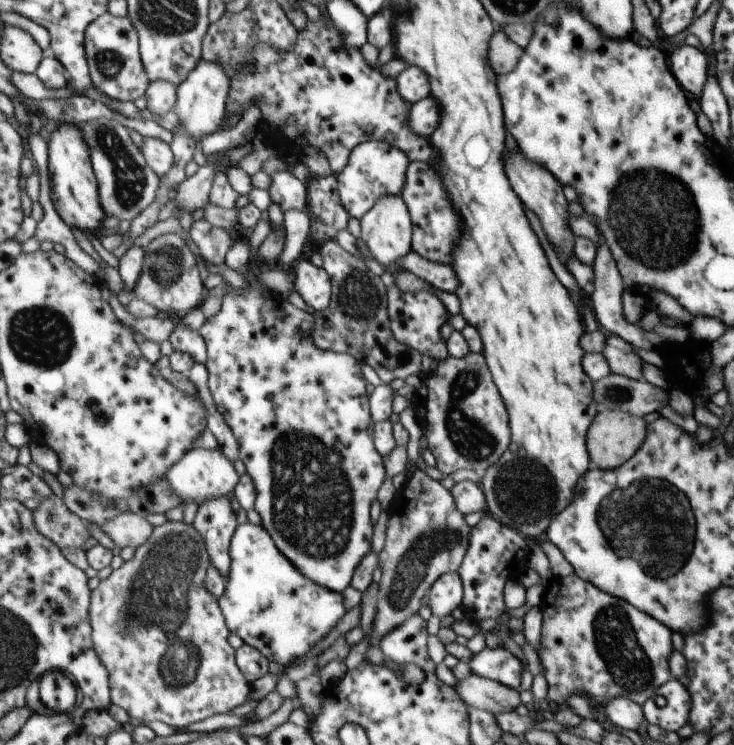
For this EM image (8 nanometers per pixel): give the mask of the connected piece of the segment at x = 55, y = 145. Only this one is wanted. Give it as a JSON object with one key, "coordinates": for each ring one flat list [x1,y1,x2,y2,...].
{"coordinates":[[71,122,59,124,50,140,50,172,52,172,52,186,54,186,54,202,62,218,71,227,76,227,93,236,101,231,102,223,108,218,104,210,102,196,100,196,99,176,93,164,92,149,86,142,86,134,82,127]]}

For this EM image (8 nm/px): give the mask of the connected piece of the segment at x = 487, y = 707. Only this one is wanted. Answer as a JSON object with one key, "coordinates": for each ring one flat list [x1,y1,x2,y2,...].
{"coordinates":[[473,674,466,680,459,680,455,691,470,708,482,709,492,714,514,712,522,704,520,692,480,675]]}

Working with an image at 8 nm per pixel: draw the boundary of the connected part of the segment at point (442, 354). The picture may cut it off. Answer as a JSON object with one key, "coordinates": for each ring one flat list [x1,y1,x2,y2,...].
{"coordinates":[[394,284,390,289,387,289,387,296,392,304,390,306,391,330,397,340,406,346,415,348,422,354,436,358,439,362,451,356,447,340,444,340,440,334,442,326,446,324,446,308,442,306,442,302,438,298,434,298,436,294,426,291,402,292]]}

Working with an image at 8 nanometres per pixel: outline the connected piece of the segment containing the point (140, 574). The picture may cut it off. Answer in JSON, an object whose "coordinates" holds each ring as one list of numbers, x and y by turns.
{"coordinates":[[168,521,156,527,154,536,137,548,138,554,134,560,125,560,124,564,113,571,113,573,103,580,92,594,92,626,94,626,94,648,100,652,100,658,107,663,108,670,111,671,111,686,113,703,127,710,127,713,142,723,159,721,170,726,184,728,196,722,202,722,214,714,226,714,238,708,244,702,250,700,252,684,246,680,246,676,236,666,234,660,234,650,228,644,228,628,226,628,226,616,222,608,218,608,216,598,208,592,206,579,208,567,211,564,211,554,208,550,208,540,204,534,196,528,195,524,186,524,184,521]]}

